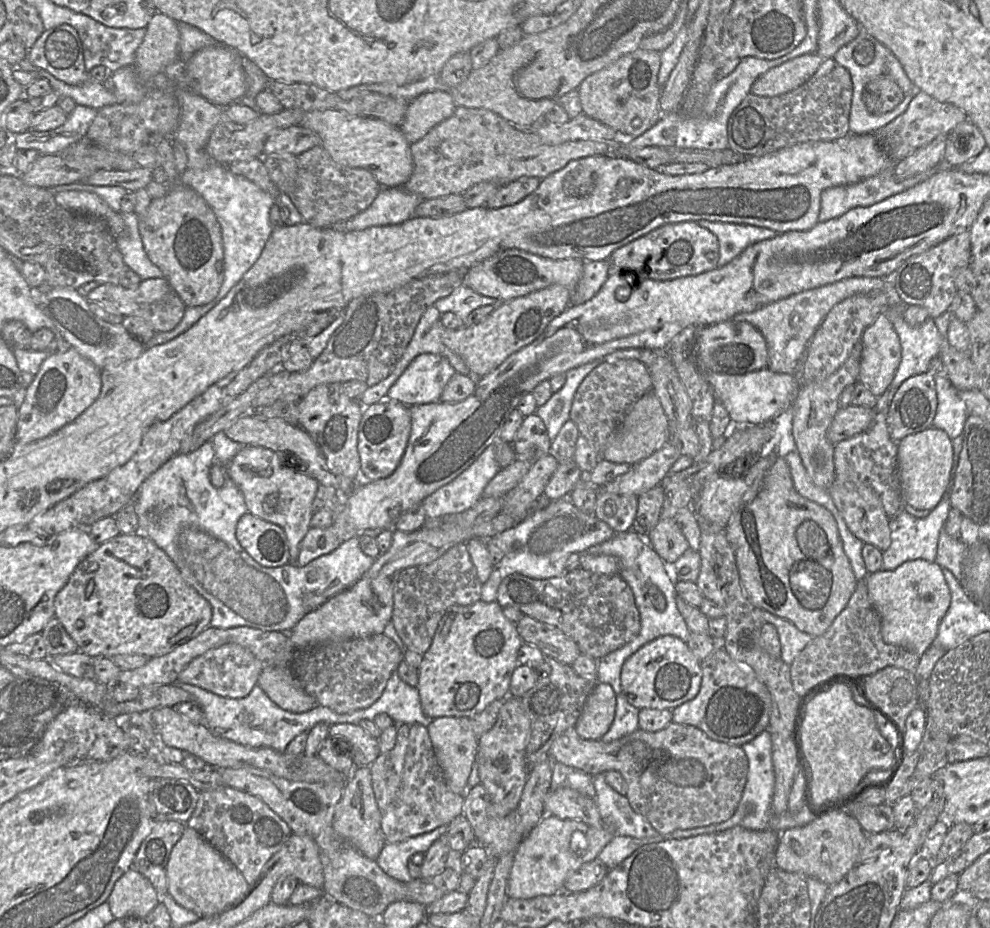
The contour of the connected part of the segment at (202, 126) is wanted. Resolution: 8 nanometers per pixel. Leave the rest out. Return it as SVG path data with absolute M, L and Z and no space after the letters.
M176 87L174 88L174 95L178 100L180 106L180 117L176 129L173 133L173 138L178 141L186 150L187 155L187 168L185 171L177 178L174 183L164 185L157 183L155 180L151 180L146 186L147 194L150 199L156 199L163 197L167 192L175 185L184 185L195 192L197 192L212 209L215 217L219 223L222 236L222 247L224 256L224 272L223 281L220 286L219 292L215 299L206 305L187 307L185 313L178 323L178 325L171 331L156 333L146 344L146 347L153 347L157 345L164 344L177 336L181 335L192 327L201 317L208 313L212 308L214 308L235 286L243 277L243 275L254 265L254 263L260 257L268 239L270 238L273 230L275 229L270 223L269 213L272 206L276 203L276 200L262 191L258 186L249 181L248 179L235 175L229 171L226 165L220 164L213 160L205 151L206 144L208 142L211 131L219 121L220 115L223 108L216 106L203 98L201 95L191 91L188 88Z

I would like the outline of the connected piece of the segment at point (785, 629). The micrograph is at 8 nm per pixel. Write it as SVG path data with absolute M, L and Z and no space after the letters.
M760 610L760 617L777 629L781 645L781 659L791 665L798 654L811 642L813 636L800 631L790 621L768 611Z

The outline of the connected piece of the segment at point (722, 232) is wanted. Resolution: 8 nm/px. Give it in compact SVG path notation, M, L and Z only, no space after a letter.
M698 221L699 225L708 229L718 239L719 259L717 268L721 268L741 254L748 246L757 242L773 239L777 232L753 225L727 222Z

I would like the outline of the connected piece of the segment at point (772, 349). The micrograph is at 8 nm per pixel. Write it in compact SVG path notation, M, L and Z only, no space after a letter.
M851 277L793 294L752 312L738 313L732 320L748 322L762 333L767 344L768 369L776 373L793 375L799 361L804 358L810 340L827 314L835 305L857 294L870 296L883 294L886 297L886 309L896 307L904 312L907 305L899 297L891 278Z

